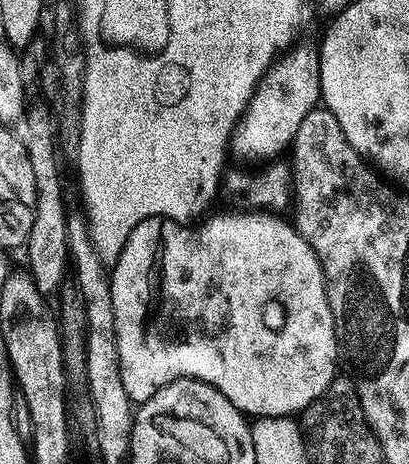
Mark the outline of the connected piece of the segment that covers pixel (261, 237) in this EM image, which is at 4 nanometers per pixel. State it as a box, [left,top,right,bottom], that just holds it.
[110,209,340,417]

